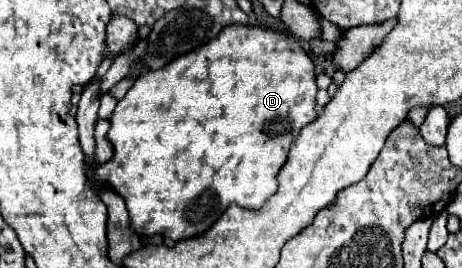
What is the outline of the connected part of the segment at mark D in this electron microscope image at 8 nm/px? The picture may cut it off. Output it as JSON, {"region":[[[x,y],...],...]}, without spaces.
{"region":[[[229,24],[221,30],[221,34],[217,38],[213,38],[213,42],[207,42],[205,46],[169,62],[169,66],[165,66],[153,74],[141,74],[141,78],[137,78],[133,82],[133,86],[129,88],[125,98],[117,102],[117,106],[109,118],[111,128],[107,132],[107,140],[113,146],[113,158],[107,160],[105,164],[97,166],[93,172],[89,172],[87,180],[97,194],[107,186],[125,200],[129,218],[131,218],[131,230],[135,234],[139,234],[139,236],[159,234],[159,236],[171,238],[175,242],[197,238],[197,236],[205,234],[213,226],[213,222],[219,220],[219,216],[223,214],[223,210],[229,208],[229,204],[239,204],[241,208],[247,208],[247,210],[259,210],[275,194],[275,190],[277,190],[275,176],[287,160],[287,152],[289,152],[293,138],[301,132],[303,126],[313,122],[317,116],[315,92],[317,92],[317,84],[315,84],[313,62],[293,36],[279,34],[275,30],[265,30],[255,24],[249,24],[249,26]]]}

